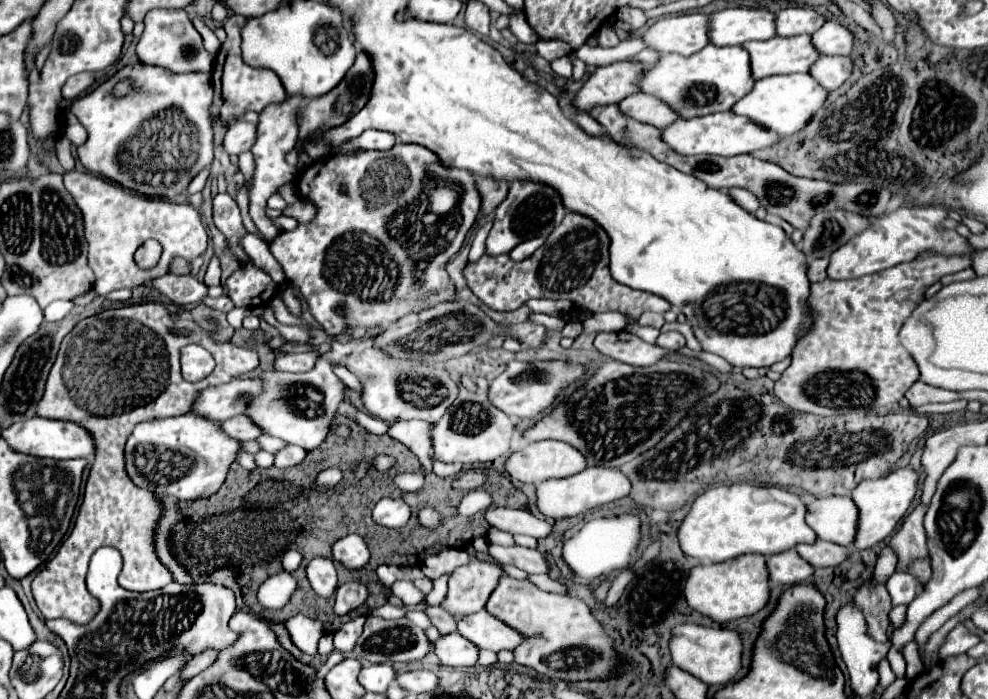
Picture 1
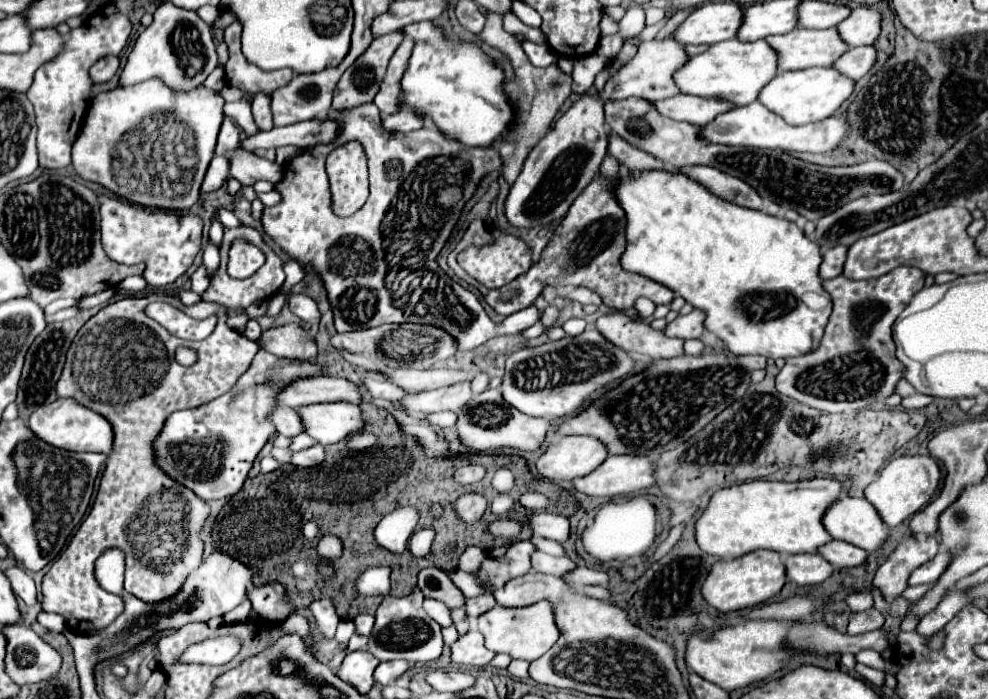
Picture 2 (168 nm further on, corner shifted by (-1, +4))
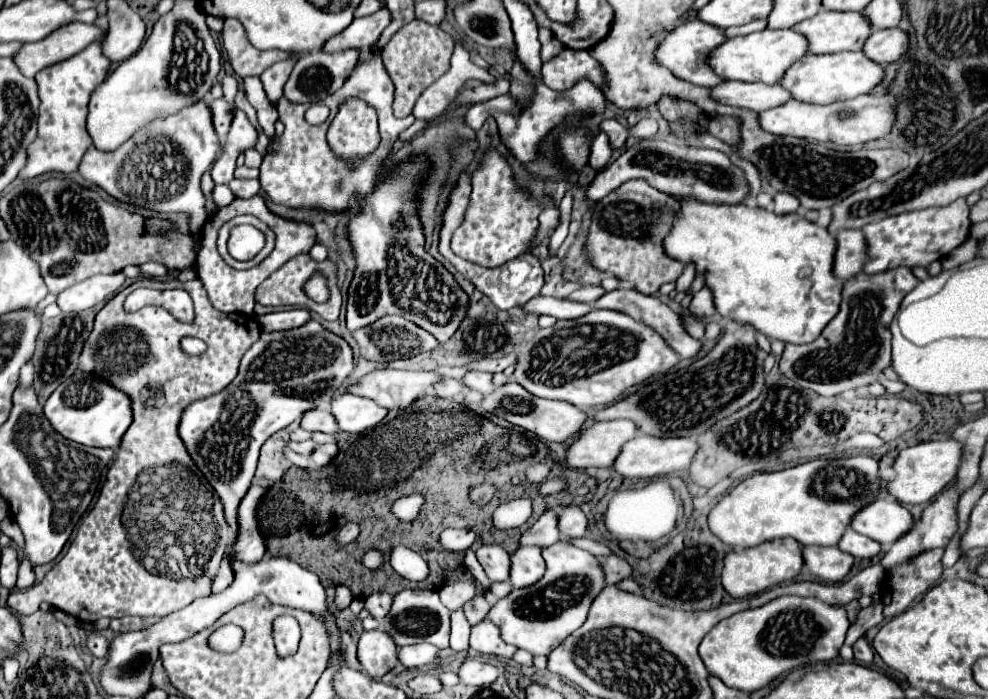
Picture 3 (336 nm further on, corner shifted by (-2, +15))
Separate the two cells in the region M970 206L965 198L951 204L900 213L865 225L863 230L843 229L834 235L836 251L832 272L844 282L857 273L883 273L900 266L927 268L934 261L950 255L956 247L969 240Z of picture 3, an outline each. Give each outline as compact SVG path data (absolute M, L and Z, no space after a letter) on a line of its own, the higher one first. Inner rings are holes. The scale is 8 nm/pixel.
M965 198L956 199L951 204L934 206L927 209L900 213L872 222L863 228L867 261L863 272L867 274L883 273L900 266L927 268L934 261L950 255L956 247L969 240L970 206Z
M843 229L834 235L836 251L832 272L837 279L844 282L857 273L863 272L867 261L867 250L863 230Z

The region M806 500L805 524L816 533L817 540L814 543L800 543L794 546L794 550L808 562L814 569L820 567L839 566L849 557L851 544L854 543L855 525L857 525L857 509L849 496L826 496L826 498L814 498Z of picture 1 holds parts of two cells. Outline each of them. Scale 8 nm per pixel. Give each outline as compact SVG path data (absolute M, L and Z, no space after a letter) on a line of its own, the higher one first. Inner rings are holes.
M826 496L806 500L805 524L819 540L851 547L855 538L857 509L849 496Z
M819 539L811 544L800 543L794 546L794 550L814 569L839 566L851 553L850 548Z

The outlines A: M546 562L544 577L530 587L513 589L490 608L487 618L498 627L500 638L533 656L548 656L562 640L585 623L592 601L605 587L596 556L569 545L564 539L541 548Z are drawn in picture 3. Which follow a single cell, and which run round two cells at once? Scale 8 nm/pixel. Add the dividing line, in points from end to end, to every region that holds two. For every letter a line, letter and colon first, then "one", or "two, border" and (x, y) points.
A: one

